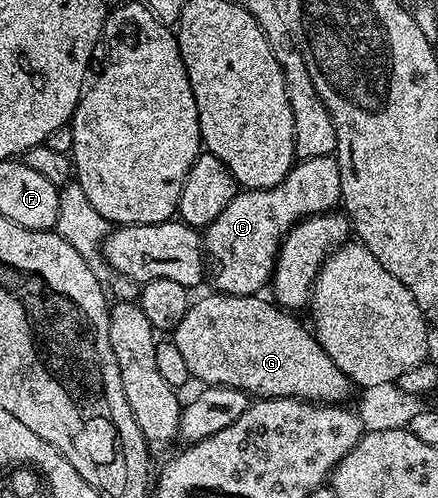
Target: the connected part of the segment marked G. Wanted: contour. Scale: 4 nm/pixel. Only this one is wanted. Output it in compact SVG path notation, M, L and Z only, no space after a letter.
M212 293L213 295L205 295L201 300L190 302L187 313L183 317L183 321L179 321L179 325L174 327L171 332L171 341L179 349L179 353L183 356L183 361L187 361L187 369L190 376L194 380L202 379L200 382L205 385L220 385L223 387L237 387L239 390L248 393L253 397L264 397L267 399L278 399L279 397L287 397L292 395L294 399L307 399L318 403L336 403L344 400L344 395L351 388L351 380L339 370L331 361L331 357L327 357L327 353L319 345L317 336L313 334L308 326L305 327L296 319L296 314L290 313L286 308L278 305L276 302L261 299L260 294L255 295L222 295L220 293Z

